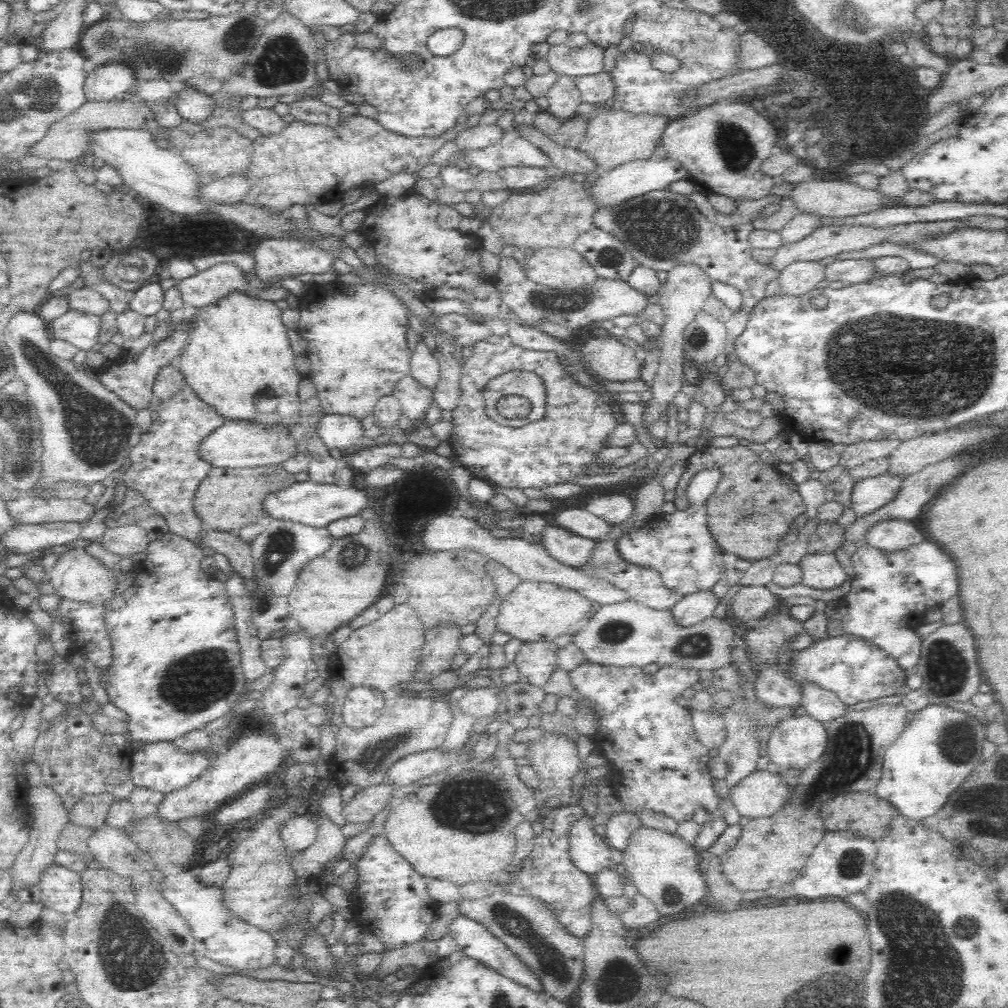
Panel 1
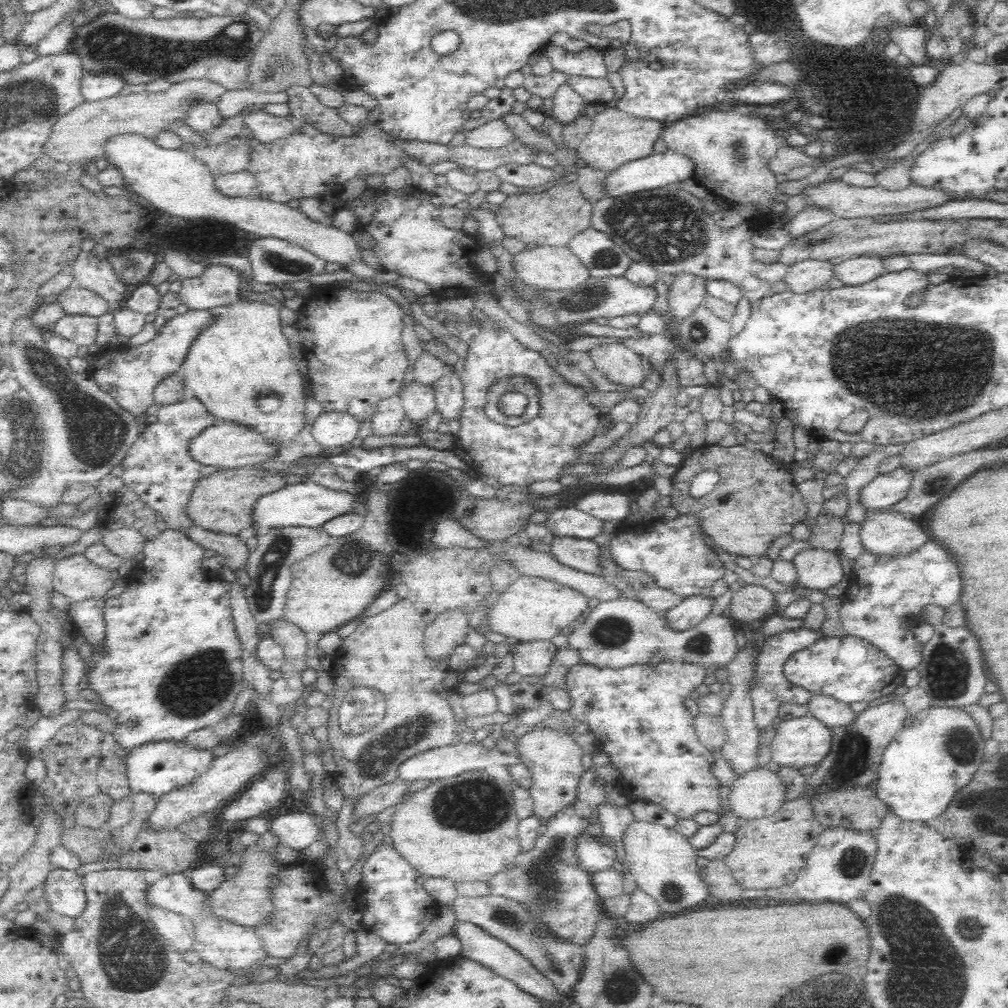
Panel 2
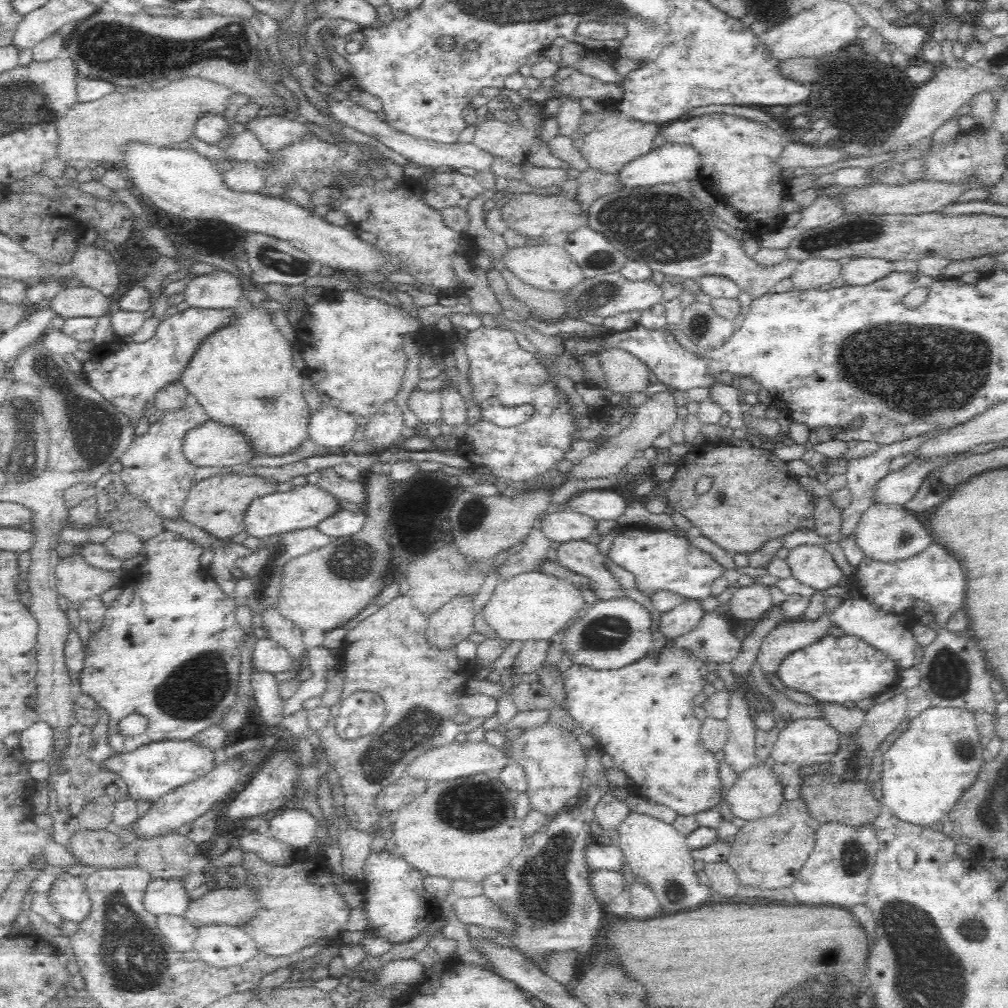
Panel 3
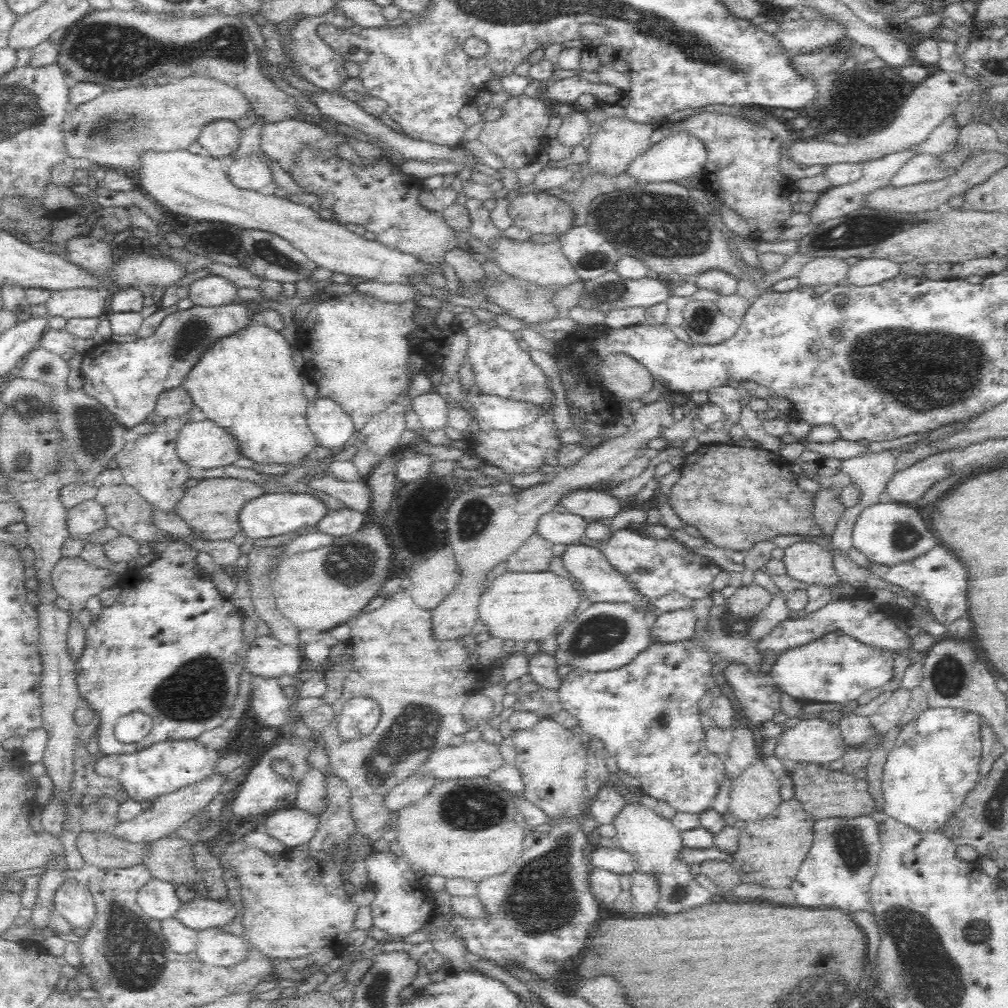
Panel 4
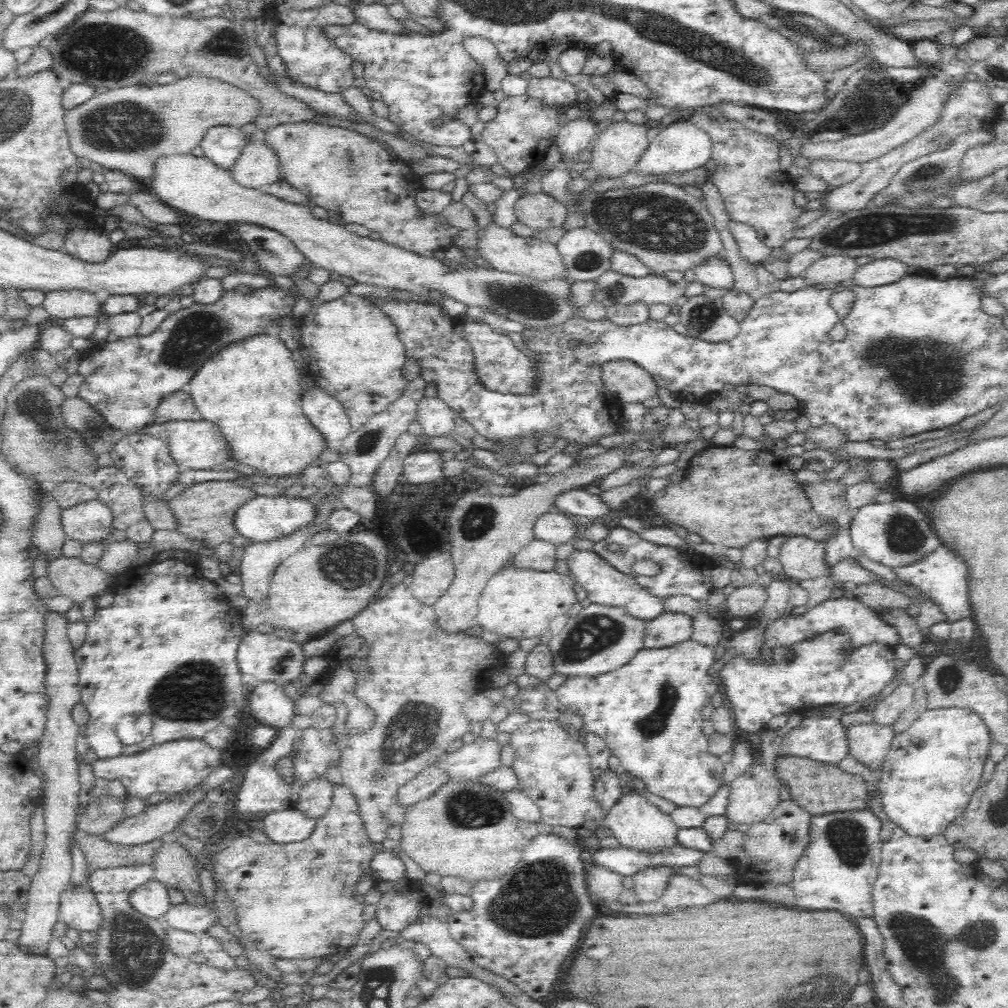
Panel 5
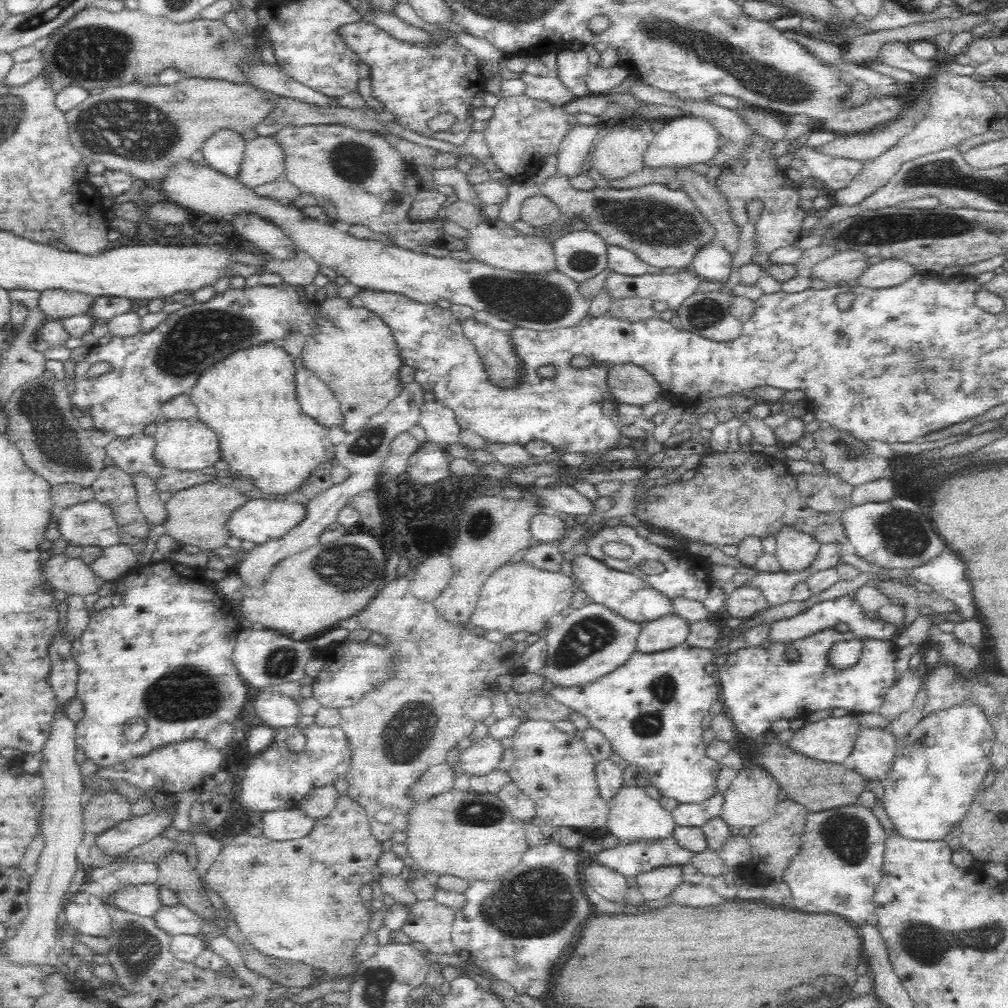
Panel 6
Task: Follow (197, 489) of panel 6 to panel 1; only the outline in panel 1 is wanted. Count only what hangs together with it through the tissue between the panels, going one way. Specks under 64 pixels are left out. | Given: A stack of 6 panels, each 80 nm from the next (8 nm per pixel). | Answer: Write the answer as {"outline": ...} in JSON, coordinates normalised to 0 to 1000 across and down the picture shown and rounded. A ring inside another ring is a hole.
{"outline":[[[278,461],[253,464],[217,464],[211,466],[198,479],[192,494],[192,507],[206,525],[235,529],[245,520],[262,519],[268,514],[262,505],[262,496],[296,478]]]}

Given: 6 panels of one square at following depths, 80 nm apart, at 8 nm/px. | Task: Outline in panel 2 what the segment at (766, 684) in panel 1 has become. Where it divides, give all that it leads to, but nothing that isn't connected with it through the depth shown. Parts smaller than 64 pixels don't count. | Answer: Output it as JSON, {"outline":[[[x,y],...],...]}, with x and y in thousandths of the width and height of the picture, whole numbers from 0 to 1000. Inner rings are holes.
{"outline":[[[796,621],[789,626],[780,626],[768,630],[755,644],[749,659],[749,676],[745,685],[747,694],[747,713],[755,725],[762,722],[764,716],[771,712],[776,698],[798,698],[804,692],[804,687],[795,681],[786,679],[777,668],[777,659],[793,645],[806,641],[812,635],[808,626]]]}

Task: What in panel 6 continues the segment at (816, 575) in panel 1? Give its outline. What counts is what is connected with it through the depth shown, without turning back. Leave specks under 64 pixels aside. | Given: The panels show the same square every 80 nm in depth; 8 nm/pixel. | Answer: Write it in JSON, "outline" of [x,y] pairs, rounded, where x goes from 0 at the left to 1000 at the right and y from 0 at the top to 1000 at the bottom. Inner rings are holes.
{"outline":[[[780,523],[769,530],[771,545],[769,552],[775,566],[783,569],[802,567],[812,552],[814,539],[807,532],[786,523]]]}

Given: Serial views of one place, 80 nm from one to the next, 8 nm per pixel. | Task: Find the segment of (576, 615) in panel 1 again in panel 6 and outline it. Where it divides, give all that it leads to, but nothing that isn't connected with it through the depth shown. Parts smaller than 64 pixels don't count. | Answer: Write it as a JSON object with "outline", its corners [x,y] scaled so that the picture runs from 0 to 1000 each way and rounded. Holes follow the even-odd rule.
{"outline":[[[519,558],[502,560],[479,579],[467,617],[481,626],[494,626],[499,630],[512,627],[534,629],[544,623],[548,611],[565,606],[567,585],[570,585],[568,579],[569,573],[560,571],[556,566],[532,565]]]}

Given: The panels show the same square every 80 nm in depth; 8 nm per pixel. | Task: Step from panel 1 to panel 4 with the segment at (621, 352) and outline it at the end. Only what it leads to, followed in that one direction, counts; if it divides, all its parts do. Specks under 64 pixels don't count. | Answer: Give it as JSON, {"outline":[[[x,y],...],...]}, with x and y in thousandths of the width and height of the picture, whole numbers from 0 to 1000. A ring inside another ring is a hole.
{"outline":[[[616,349],[597,355],[595,366],[598,385],[617,402],[637,395],[649,383],[646,369],[636,359]]]}

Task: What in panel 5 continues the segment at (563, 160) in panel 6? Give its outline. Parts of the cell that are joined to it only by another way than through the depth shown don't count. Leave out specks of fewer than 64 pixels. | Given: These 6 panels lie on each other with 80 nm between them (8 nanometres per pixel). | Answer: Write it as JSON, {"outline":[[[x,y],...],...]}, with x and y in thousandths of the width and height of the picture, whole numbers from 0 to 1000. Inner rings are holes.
{"outline":[[[571,117],[562,119],[557,123],[552,133],[551,144],[558,151],[557,157],[567,157],[581,146],[585,146],[593,133],[595,125],[587,121],[585,117]]]}

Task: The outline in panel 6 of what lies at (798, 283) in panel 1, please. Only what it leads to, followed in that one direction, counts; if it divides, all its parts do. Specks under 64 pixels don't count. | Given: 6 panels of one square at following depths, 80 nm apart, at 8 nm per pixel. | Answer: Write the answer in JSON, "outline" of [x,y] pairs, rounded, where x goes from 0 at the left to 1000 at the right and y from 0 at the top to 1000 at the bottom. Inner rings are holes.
{"outline":[[[849,249],[829,250],[812,260],[800,271],[804,277],[813,277],[821,284],[829,284],[830,280],[850,278],[859,268],[860,254]]]}

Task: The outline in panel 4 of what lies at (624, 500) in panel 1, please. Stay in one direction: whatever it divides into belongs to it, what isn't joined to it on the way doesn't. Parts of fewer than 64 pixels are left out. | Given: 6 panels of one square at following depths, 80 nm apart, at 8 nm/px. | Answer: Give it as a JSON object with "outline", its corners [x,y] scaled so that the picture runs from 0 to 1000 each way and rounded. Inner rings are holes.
{"outline":[[[573,485],[556,498],[556,505],[588,517],[609,514],[618,507],[616,498],[601,487]]]}

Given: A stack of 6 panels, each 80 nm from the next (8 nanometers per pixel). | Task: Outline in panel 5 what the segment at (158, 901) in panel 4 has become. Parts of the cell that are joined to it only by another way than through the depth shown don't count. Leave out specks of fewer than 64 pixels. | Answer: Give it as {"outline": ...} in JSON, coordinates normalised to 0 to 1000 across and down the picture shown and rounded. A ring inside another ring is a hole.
{"outline":[[[152,871],[131,885],[129,898],[146,911],[160,914],[173,901],[168,883],[166,877]]]}

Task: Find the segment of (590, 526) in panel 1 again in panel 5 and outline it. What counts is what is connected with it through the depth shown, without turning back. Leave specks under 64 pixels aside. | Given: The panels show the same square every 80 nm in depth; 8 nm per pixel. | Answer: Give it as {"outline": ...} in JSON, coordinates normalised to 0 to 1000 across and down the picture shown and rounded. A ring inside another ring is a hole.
{"outline":[[[552,506],[543,508],[531,518],[529,529],[534,536],[542,536],[551,541],[563,544],[567,535],[573,534],[573,523],[575,520],[565,515],[561,509]]]}

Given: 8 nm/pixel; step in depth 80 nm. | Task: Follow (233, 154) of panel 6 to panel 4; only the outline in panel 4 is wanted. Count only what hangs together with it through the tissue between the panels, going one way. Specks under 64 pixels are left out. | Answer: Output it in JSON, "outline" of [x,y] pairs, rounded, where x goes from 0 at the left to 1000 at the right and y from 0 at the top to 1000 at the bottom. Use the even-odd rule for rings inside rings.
{"outline":[[[212,119],[200,125],[194,139],[206,153],[218,158],[236,147],[238,131],[229,119]]]}

